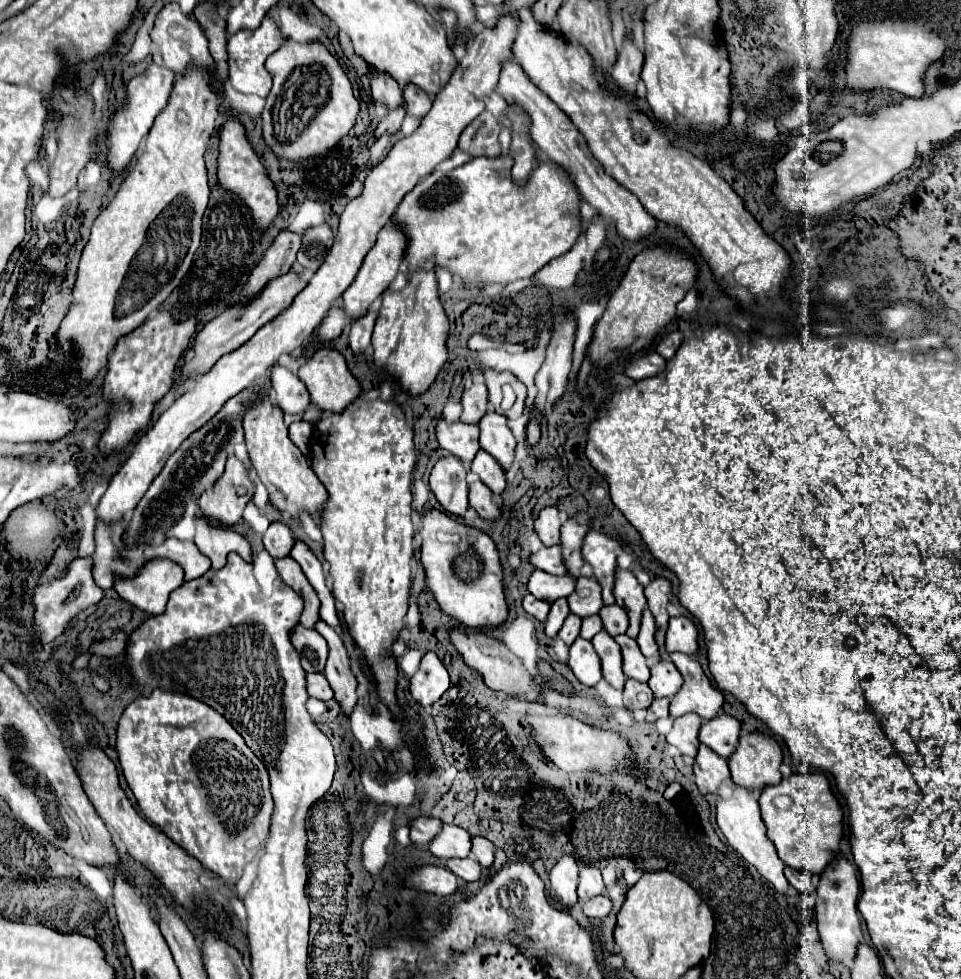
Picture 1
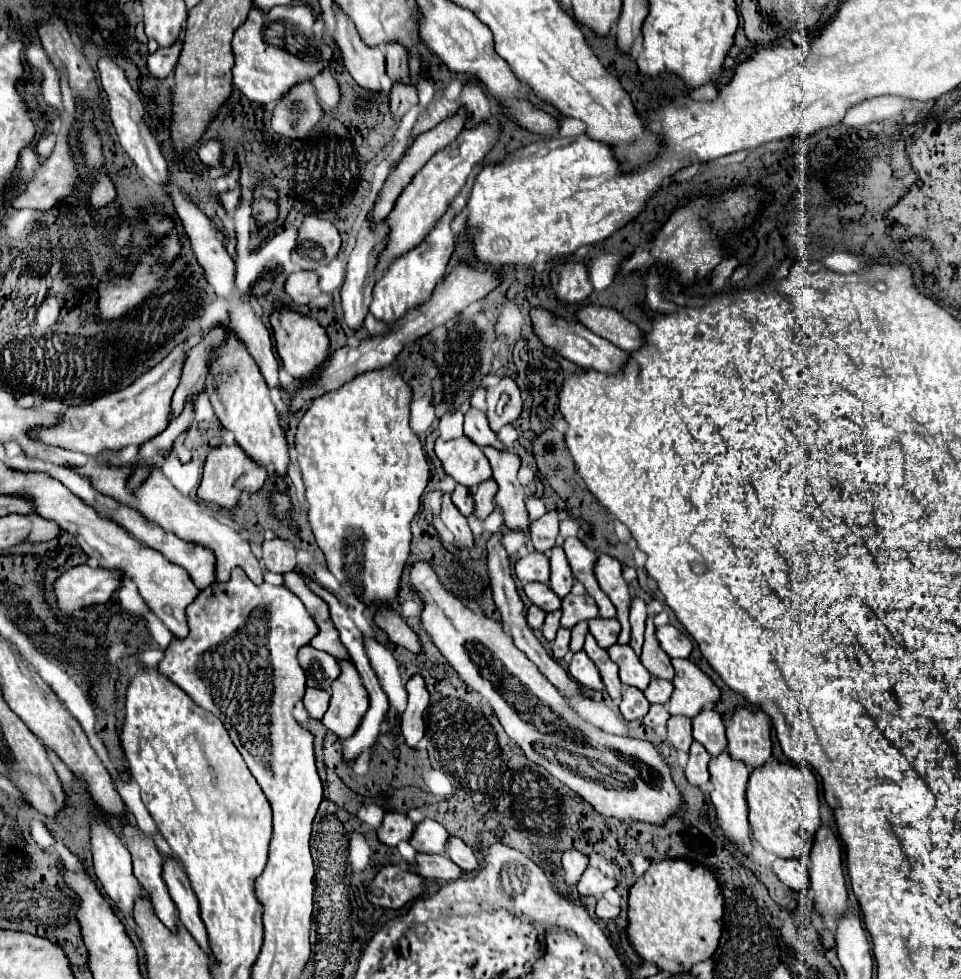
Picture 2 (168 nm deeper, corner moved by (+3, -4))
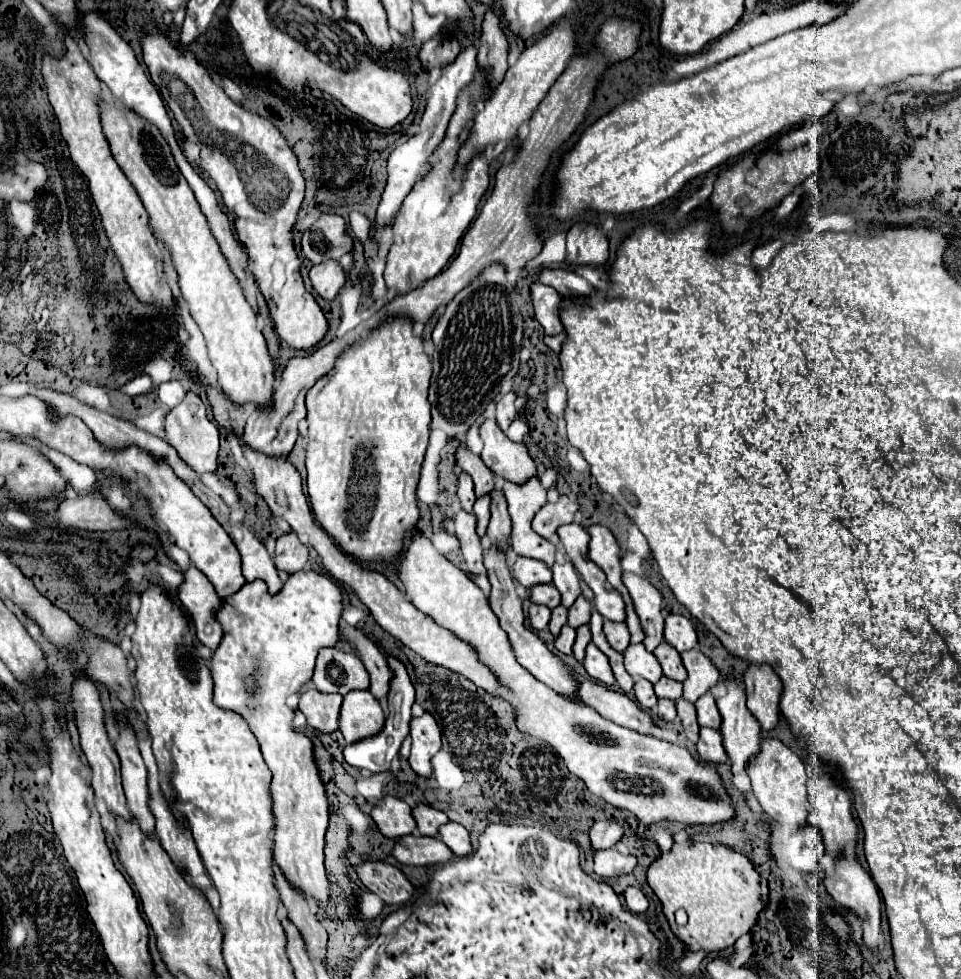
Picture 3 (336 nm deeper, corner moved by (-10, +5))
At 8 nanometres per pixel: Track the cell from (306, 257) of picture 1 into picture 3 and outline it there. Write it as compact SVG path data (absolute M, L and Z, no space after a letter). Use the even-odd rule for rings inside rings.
M324 213L304 235L302 253L310 263L322 263L328 259L340 259L354 249L354 241L346 231L346 223L340 215Z

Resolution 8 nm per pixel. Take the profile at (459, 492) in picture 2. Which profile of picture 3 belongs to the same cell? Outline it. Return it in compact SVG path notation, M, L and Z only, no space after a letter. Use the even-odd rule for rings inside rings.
M462 471L462 473L458 475L456 487L458 487L456 495L458 495L458 499L460 499L460 507L462 507L466 513L472 513L472 505L474 505L474 501L476 501L476 495L474 495L474 485L472 485L472 481L470 481L470 475Z

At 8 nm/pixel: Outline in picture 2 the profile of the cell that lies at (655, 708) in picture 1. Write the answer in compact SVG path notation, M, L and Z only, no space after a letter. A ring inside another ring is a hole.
M653 704L653 706L649 708L649 712L647 712L647 716L643 718L645 726L649 726L649 728L665 726L665 724L667 724L667 720L669 720L669 712L665 710L665 706L663 706L663 704Z

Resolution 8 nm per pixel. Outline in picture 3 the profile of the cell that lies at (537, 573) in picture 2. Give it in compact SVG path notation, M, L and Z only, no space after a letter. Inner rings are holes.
M518 557L512 565L512 577L526 589L540 585L540 583L552 583L552 571L536 559Z

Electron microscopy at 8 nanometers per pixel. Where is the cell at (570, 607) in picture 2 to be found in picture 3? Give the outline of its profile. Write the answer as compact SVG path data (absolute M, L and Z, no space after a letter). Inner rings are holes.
M578 597L568 611L568 625L572 629L578 629L580 625L586 625L588 621L590 621L590 603L584 597Z

